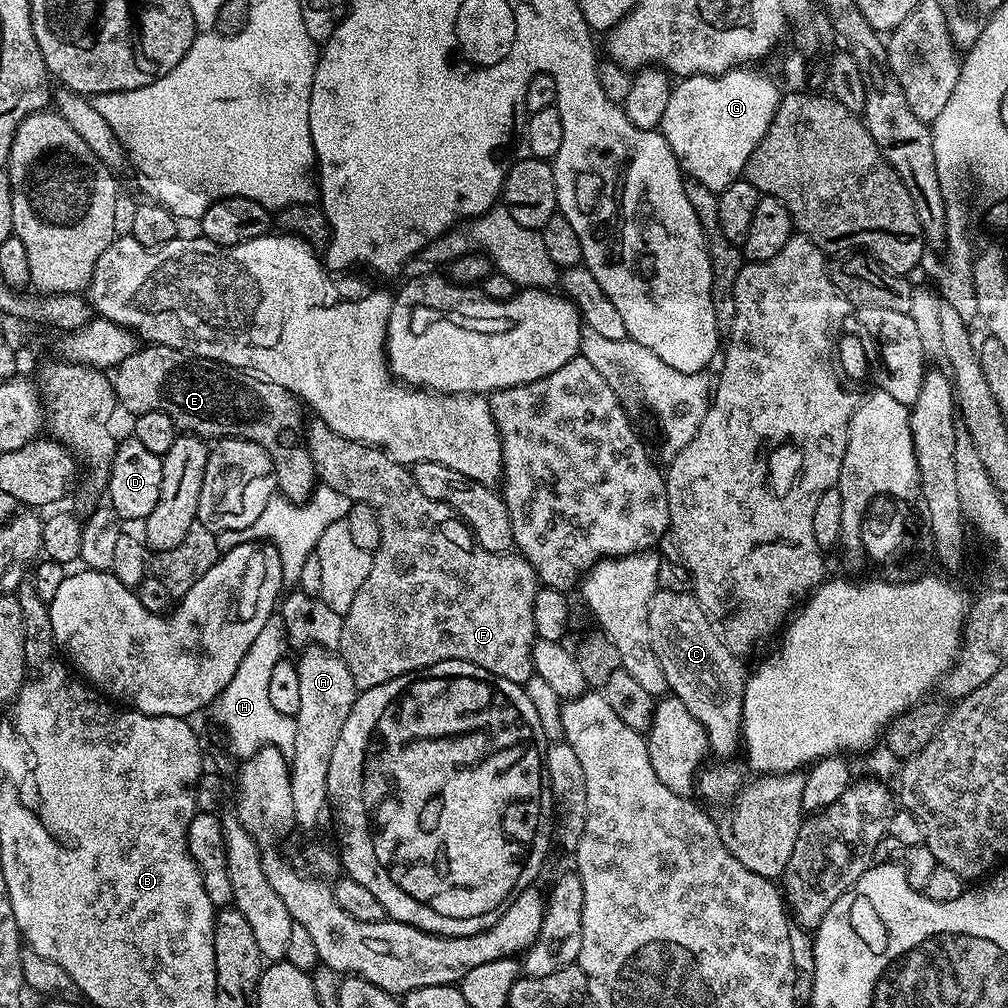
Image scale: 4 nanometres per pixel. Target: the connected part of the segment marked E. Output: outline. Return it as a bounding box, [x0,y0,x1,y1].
[110,344,318,502]

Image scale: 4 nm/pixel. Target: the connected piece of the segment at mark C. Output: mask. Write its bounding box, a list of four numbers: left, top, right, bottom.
[650,590,745,758]

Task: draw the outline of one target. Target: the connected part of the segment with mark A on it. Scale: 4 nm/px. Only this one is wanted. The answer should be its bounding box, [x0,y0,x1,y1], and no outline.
[290,647,358,828]

